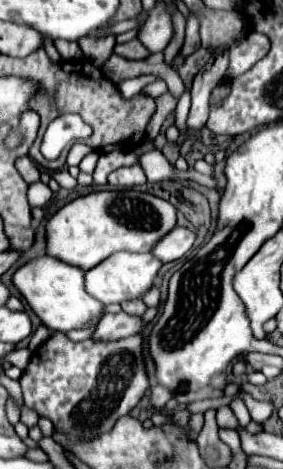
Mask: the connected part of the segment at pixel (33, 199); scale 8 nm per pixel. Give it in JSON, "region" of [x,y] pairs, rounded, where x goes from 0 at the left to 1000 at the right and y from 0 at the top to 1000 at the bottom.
{"region":[[[124,386],[102,394],[95,420],[102,420],[102,437],[110,441],[152,441],[173,424],[180,424],[180,403],[152,390],[152,386]]]}

